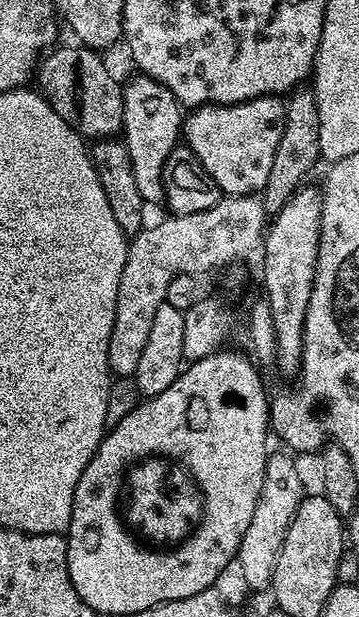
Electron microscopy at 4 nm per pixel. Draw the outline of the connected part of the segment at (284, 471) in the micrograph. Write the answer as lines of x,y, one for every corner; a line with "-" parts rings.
271,452
267,456
260,499
256,503
256,511
252,511
252,523
248,523
248,531
244,531
240,539
236,569
238,565
250,589
269,590
271,588
276,559
280,555
280,547
284,547
284,535
288,535
288,527
304,496
302,473
298,470
297,463
293,461
295,458
289,452
281,452

